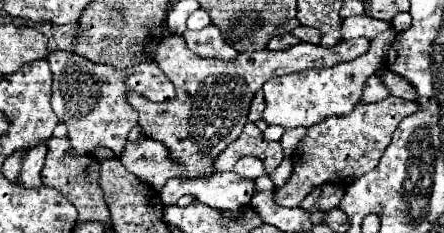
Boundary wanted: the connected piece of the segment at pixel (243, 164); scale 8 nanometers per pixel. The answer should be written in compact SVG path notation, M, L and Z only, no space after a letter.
M251 155L239 159L239 161L235 163L235 171L237 171L241 177L245 177L245 179L257 179L257 177L265 175L263 163L261 163L257 157L251 157Z

